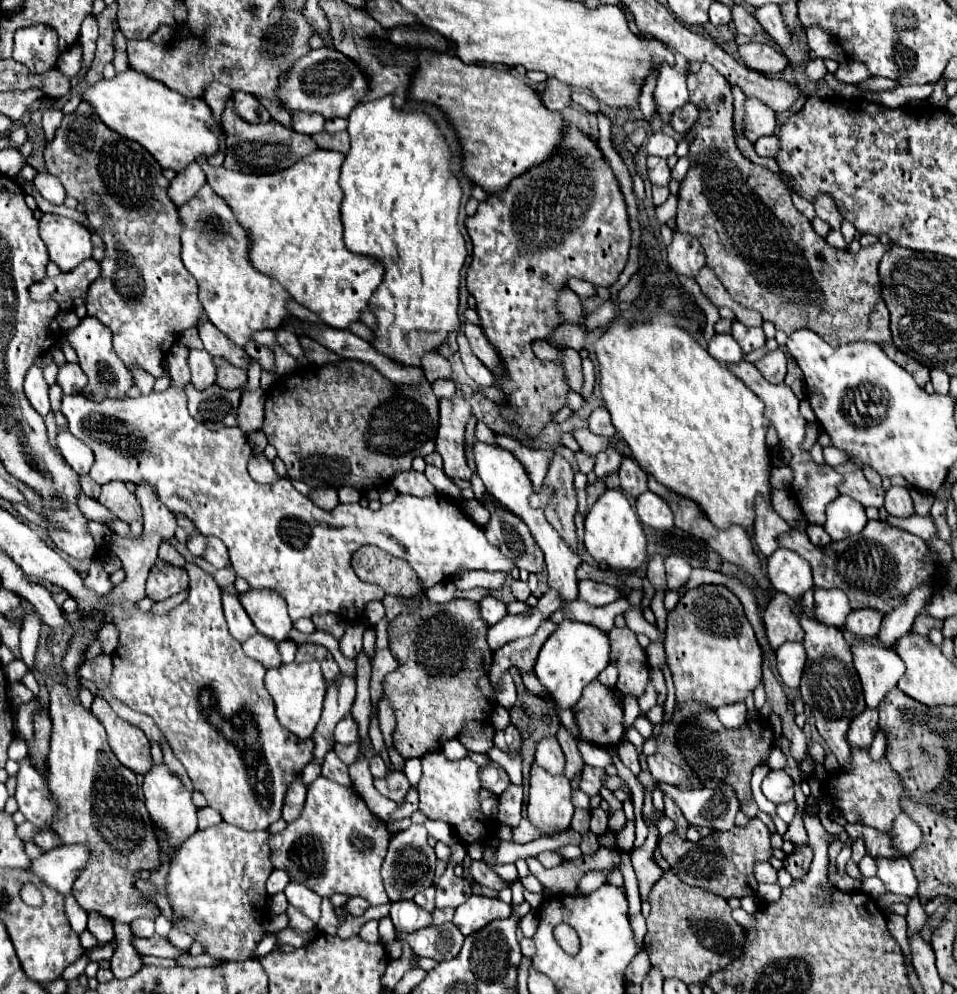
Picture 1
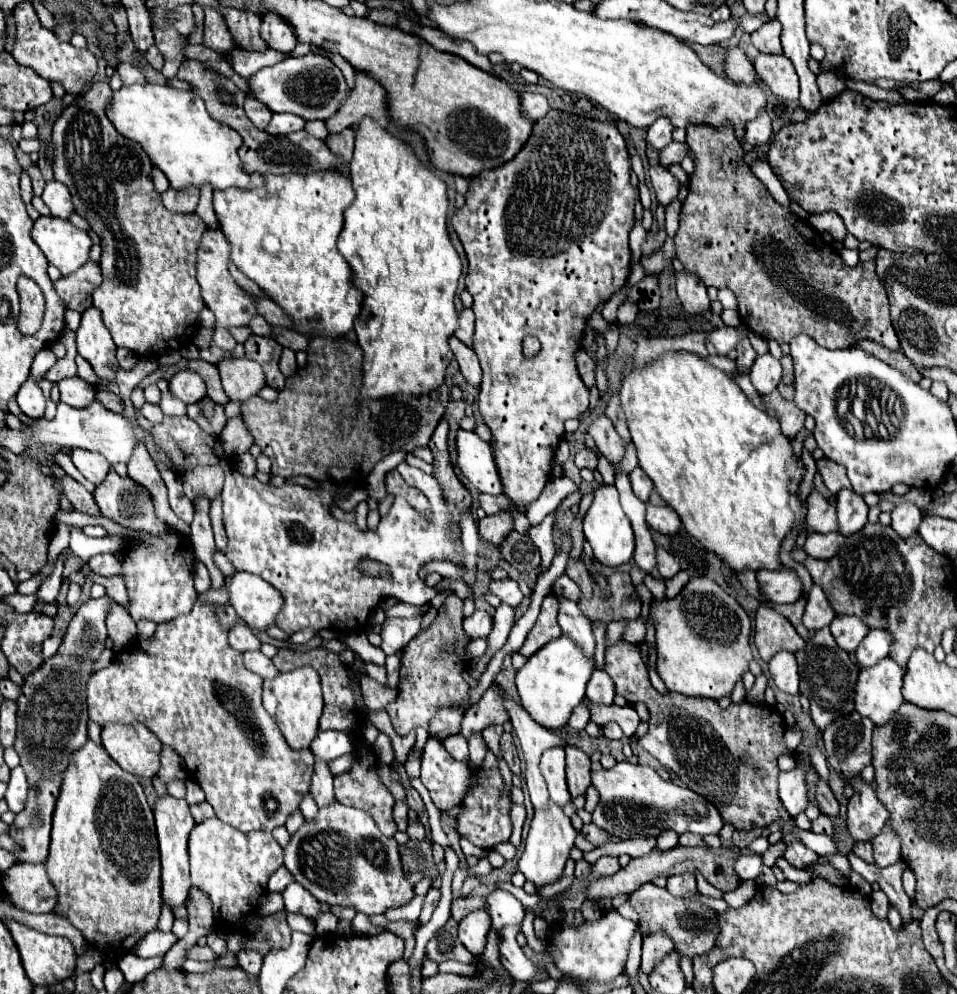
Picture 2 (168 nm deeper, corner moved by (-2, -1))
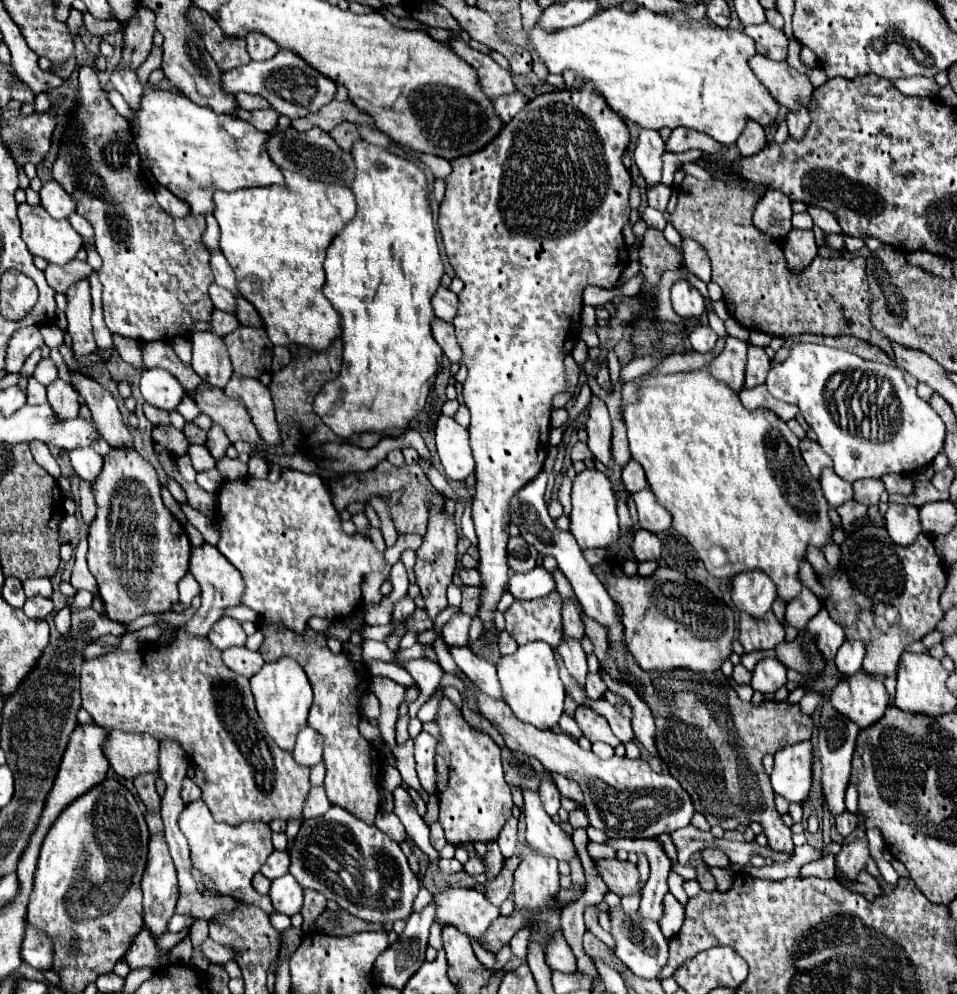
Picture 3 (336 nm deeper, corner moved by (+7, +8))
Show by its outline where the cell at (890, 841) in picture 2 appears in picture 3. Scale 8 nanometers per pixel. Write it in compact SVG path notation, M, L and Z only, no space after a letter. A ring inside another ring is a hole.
M854 841L850 845L842 845L842 851L836 857L836 875L838 879L856 881L858 873L866 869L866 861L870 857L868 843Z

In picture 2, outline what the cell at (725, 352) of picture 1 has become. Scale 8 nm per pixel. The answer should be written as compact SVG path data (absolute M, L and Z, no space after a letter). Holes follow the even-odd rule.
M725 326L725 328L715 328L709 332L707 336L707 350L709 354L719 354L719 356L725 356L729 350L735 348L739 340L739 334L737 330Z

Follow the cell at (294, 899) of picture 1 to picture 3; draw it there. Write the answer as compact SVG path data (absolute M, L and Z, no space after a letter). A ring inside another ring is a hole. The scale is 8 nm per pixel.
M282 875L282 877L274 879L268 897L278 913L284 913L290 917L300 911L302 901L304 901L302 887L298 885L298 881L292 875Z

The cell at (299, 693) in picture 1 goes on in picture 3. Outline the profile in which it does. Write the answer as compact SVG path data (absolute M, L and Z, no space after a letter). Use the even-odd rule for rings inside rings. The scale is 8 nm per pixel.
M282 657L274 663L264 663L264 667L250 679L250 687L254 693L256 711L268 735L276 741L280 749L292 751L296 743L296 735L306 727L308 709L312 705L312 687L306 679L306 673L294 659Z

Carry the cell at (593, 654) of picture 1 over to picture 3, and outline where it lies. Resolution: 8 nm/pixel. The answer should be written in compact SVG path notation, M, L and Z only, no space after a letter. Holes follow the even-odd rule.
M540 641L526 643L518 647L516 653L504 655L496 669L502 687L502 699L520 721L530 723L536 729L552 729L558 725L558 719L564 711L564 685L558 677L554 649L550 645Z

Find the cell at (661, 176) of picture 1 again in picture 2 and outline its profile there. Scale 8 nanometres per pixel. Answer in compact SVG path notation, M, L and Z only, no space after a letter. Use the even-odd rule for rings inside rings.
M651 164L649 166L649 176L651 176L651 184L655 188L657 200L667 206L679 192L679 180L661 164Z

